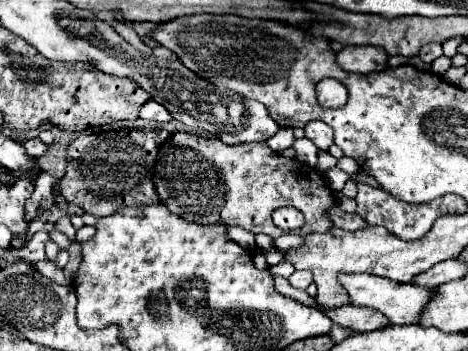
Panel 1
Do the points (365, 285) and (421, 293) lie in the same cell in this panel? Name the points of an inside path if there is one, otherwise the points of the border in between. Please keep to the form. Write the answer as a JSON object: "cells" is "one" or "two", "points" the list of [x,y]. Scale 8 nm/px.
{"cells":"one","points":[[393,293]]}

